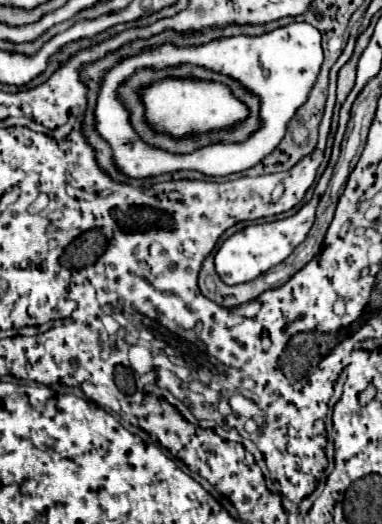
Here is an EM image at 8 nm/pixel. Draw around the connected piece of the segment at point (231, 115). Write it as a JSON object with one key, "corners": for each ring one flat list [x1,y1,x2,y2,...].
{"corners":[[161,80,143,92,143,104,147,122,155,130,165,130,173,136,229,128,247,118,245,104,235,100,227,86,203,80]]}

